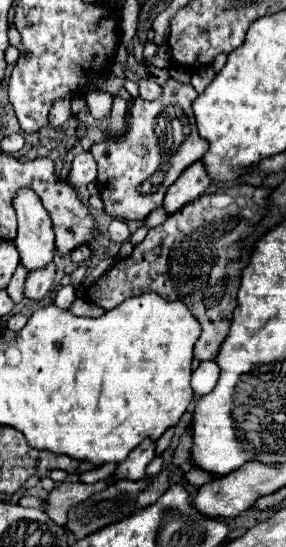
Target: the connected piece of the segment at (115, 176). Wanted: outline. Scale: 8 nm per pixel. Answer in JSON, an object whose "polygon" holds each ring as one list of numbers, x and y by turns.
{"polygon":[[169,80,163,86,163,96,159,100,133,100,123,138,105,138,91,146,91,154,99,166,99,194,107,214,121,220,145,220,163,204,165,192,181,172,205,156,209,144,197,132,191,108,195,98,197,92,191,84]]}

